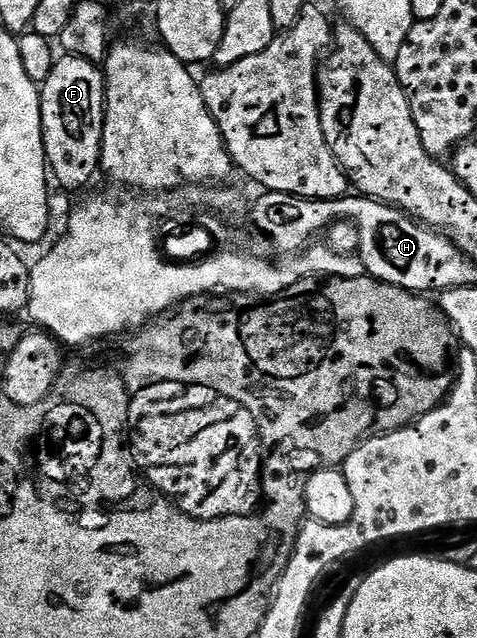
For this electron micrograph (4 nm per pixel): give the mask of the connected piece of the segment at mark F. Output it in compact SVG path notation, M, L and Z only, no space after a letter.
M63 56L56 61L51 75L41 83L41 120L43 143L49 174L67 190L79 190L101 170L99 157L103 143L105 74L96 63L84 58Z

